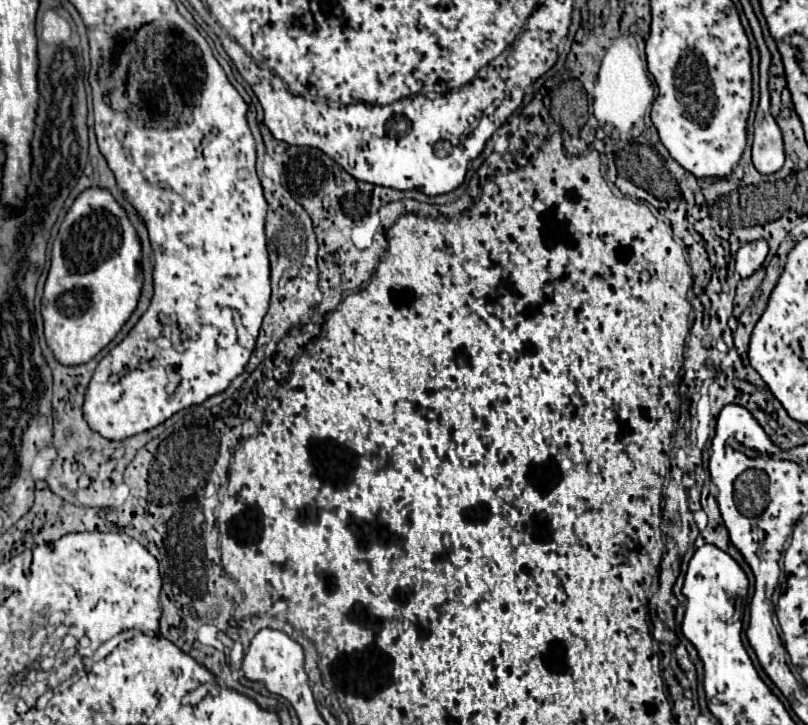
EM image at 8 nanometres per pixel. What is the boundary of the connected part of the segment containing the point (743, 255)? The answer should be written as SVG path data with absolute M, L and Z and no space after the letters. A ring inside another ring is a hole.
M763 240L749 242L739 248L739 252L735 256L735 262L737 262L735 270L741 278L749 278L759 268L763 268L765 258L767 258L767 242L763 242Z

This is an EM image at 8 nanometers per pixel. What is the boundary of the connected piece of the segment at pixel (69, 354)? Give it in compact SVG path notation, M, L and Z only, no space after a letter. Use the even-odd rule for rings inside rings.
M97 186L83 190L53 242L51 270L41 302L45 338L59 362L67 366L89 362L117 336L141 296L141 258L139 234L113 194Z

